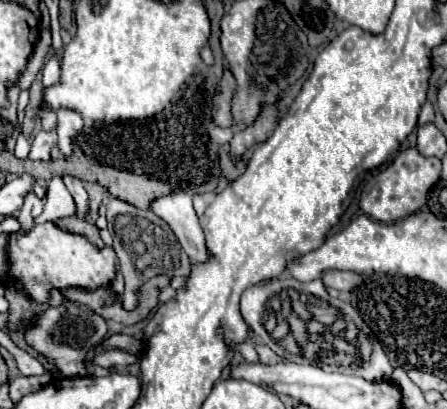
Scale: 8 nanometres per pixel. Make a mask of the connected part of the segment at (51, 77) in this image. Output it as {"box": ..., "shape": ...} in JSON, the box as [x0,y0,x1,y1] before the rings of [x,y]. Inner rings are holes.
{"box":[43,56,59,86],"shape":[[[51,56],[43,66],[43,86],[53,86],[59,80],[59,60]]]}

